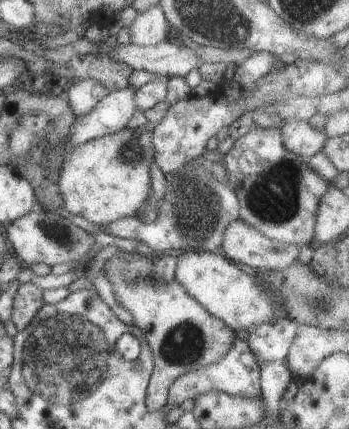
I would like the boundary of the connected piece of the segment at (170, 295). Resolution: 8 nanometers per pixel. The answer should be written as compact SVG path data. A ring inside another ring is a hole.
M125 252L108 258L101 274L108 280L116 304L130 313L132 324L146 334L153 354L153 371L145 390L146 408L154 412L164 406L170 383L185 372L210 366L224 358L234 342L234 333L218 318L208 314L173 278L172 282L154 282L150 276L151 256Z

